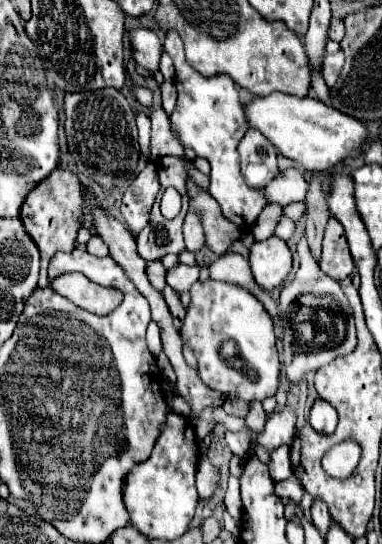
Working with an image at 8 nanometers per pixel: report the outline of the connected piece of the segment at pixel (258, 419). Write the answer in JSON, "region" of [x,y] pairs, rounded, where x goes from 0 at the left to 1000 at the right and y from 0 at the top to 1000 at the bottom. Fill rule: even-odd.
{"region":[[[662,739],[657,743],[657,754],[652,754],[652,761],[641,765],[641,779],[647,783],[657,783],[657,790],[662,794],[688,794],[688,783],[694,783],[699,772],[699,761],[688,757],[688,750],[683,750],[683,739]]]}

